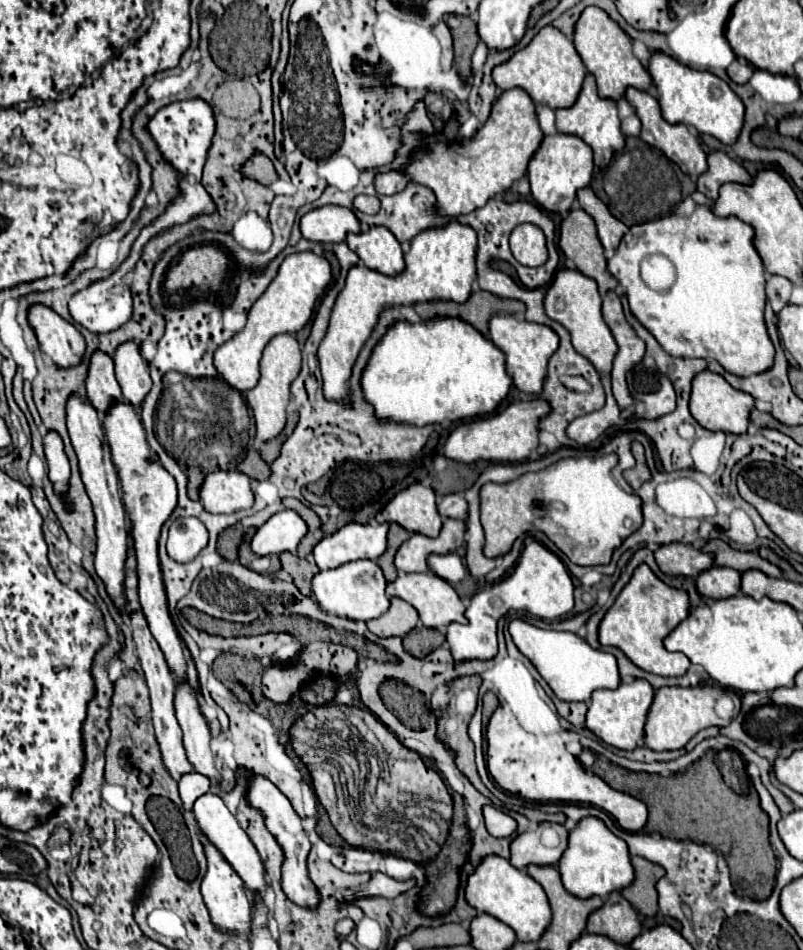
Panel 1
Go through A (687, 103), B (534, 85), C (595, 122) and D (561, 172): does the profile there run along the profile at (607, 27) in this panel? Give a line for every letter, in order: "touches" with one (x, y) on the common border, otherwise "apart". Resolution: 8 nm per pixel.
A: touches (651, 77)
B: touches (579, 56)
C: touches (597, 89)
D: apart

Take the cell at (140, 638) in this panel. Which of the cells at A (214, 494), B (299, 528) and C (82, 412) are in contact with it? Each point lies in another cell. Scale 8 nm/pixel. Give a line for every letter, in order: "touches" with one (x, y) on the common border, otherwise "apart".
A: apart
B: apart
C: touches (124, 577)

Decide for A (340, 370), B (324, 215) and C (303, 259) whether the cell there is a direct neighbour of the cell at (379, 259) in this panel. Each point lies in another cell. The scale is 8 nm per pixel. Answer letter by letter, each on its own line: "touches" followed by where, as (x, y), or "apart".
A: touches (382, 272)
B: touches (350, 233)
C: apart

